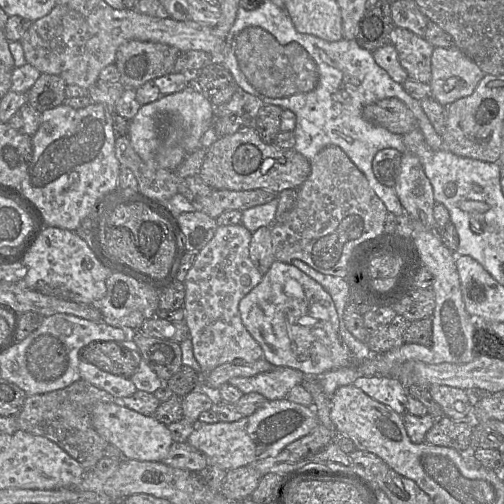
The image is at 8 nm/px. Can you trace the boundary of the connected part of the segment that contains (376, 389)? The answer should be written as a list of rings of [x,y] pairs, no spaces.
[[[361,376],[354,381],[353,385],[396,413],[403,415],[407,412],[407,388],[398,378],[391,376]]]

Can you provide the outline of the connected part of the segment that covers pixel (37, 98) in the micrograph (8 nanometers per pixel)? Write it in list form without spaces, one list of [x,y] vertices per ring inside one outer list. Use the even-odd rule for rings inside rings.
[[[41,74],[27,93],[28,104],[43,113],[65,102],[65,81],[53,74]]]

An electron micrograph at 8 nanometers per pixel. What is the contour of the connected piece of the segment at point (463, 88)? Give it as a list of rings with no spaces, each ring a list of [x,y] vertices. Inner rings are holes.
[[[456,46],[434,47],[430,87],[432,98],[443,106],[472,94],[484,75]]]

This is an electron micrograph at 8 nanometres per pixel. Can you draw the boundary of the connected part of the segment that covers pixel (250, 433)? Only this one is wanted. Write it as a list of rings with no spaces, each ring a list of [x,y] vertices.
[[[287,398],[270,400],[253,414],[235,422],[195,422],[187,443],[204,453],[209,459],[209,464],[218,465],[228,471],[278,455],[287,445],[311,433],[319,424],[313,406],[296,404]]]

